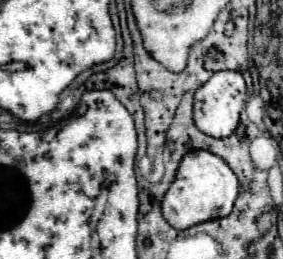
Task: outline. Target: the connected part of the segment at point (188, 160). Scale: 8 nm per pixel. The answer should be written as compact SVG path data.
M190 151L182 157L176 179L162 201L162 215L172 227L188 229L204 221L226 217L232 211L236 197L238 179L226 161L208 151Z

